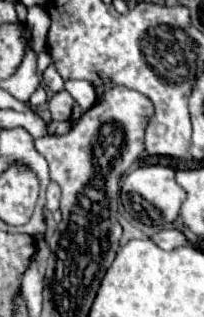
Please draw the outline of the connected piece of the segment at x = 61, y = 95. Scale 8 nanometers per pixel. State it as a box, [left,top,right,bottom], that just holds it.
[50,90,74,120]

